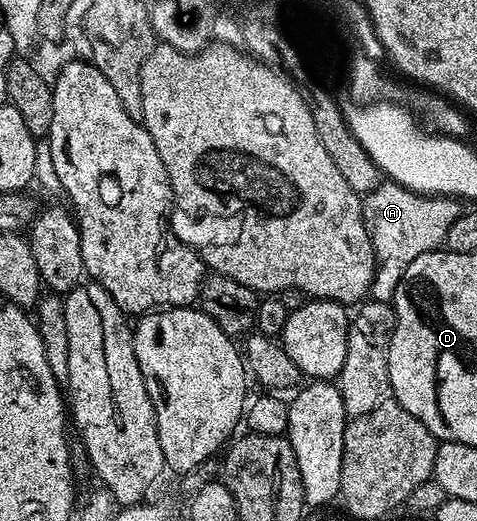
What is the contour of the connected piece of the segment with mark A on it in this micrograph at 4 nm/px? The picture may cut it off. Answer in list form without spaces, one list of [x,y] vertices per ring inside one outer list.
[[[383,183],[365,194],[362,214],[376,258],[374,282],[369,291],[373,300],[393,302],[396,287],[404,271],[408,271],[408,263],[412,263],[416,255],[424,255],[445,242],[448,227],[452,227],[458,218],[458,205],[459,202],[451,196],[417,193],[395,183]]]

